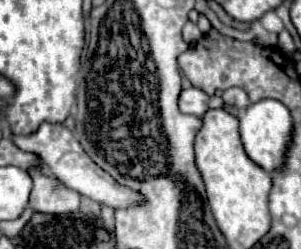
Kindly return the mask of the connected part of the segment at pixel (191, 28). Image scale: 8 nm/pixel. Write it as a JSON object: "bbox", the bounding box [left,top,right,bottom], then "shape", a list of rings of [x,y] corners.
{"bbox":[183,21,203,45],"shape":[[[187,21],[187,23],[185,23],[185,27],[183,27],[183,39],[185,39],[189,45],[195,45],[201,37],[203,37],[203,33],[199,31],[199,27],[197,27],[195,23]]]}

